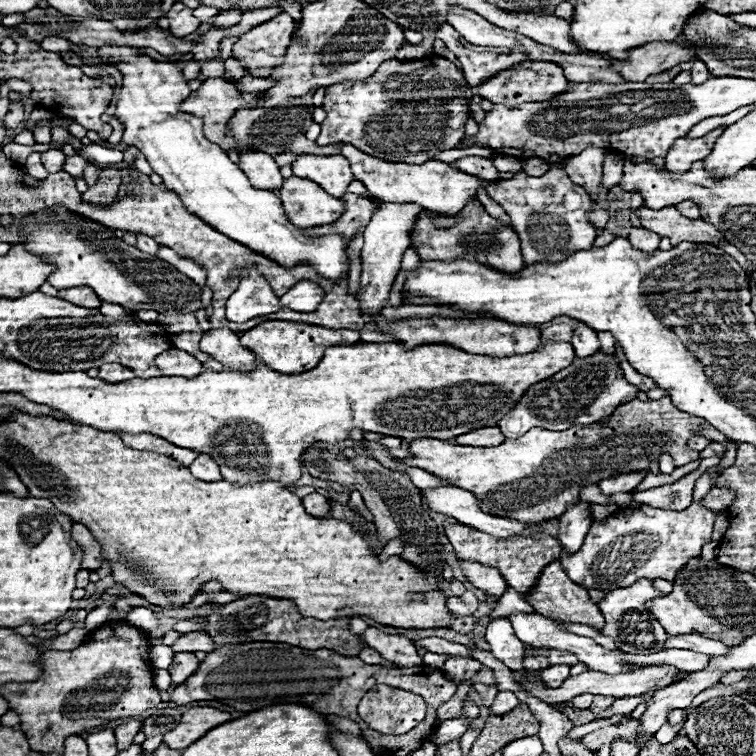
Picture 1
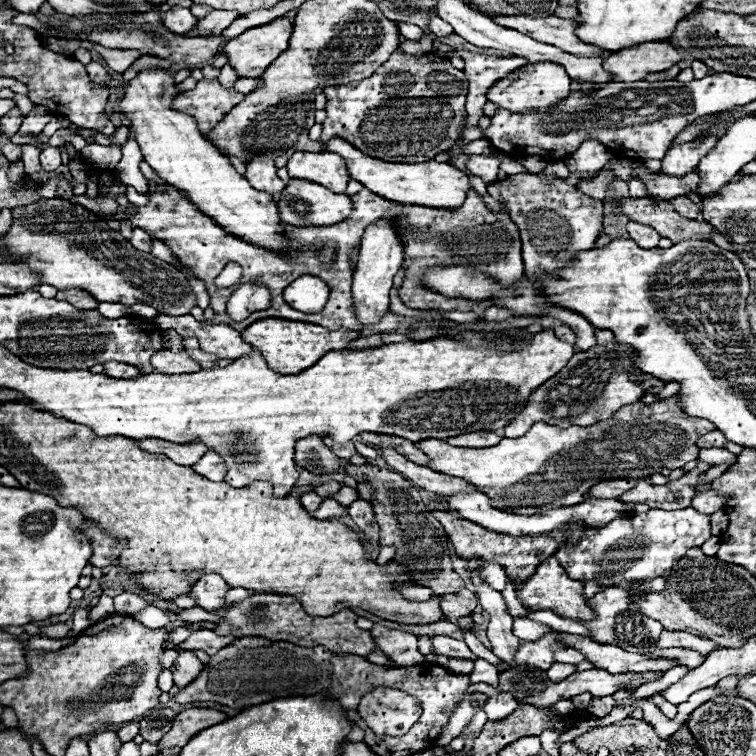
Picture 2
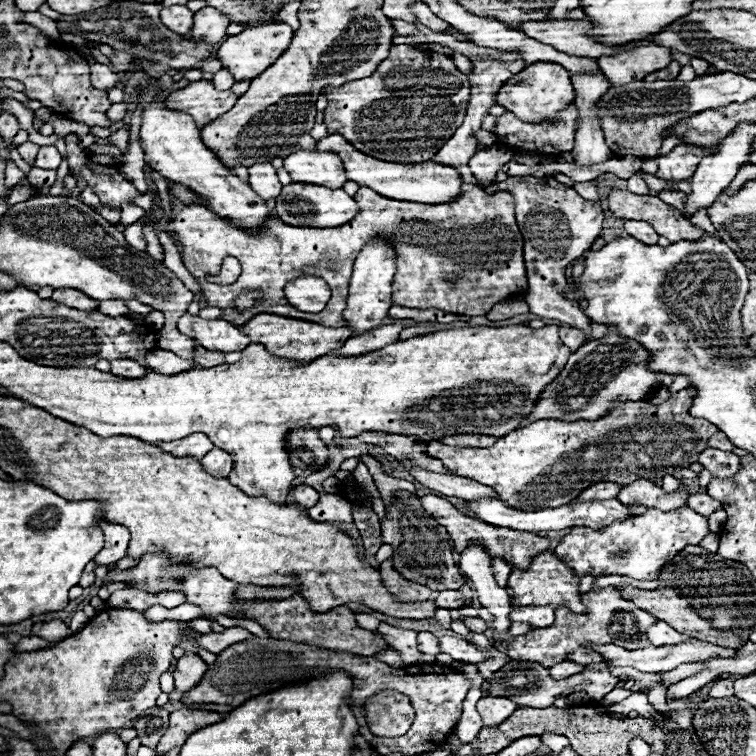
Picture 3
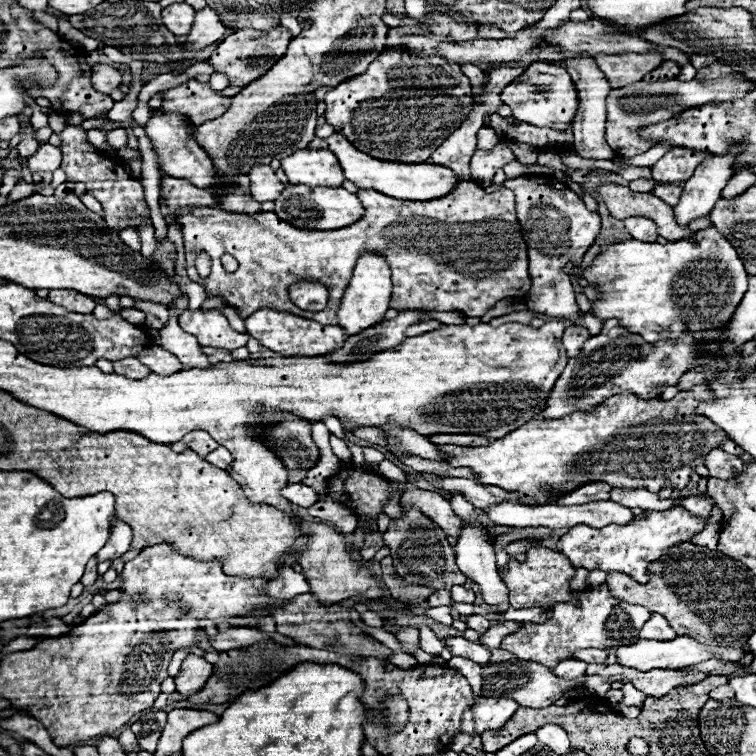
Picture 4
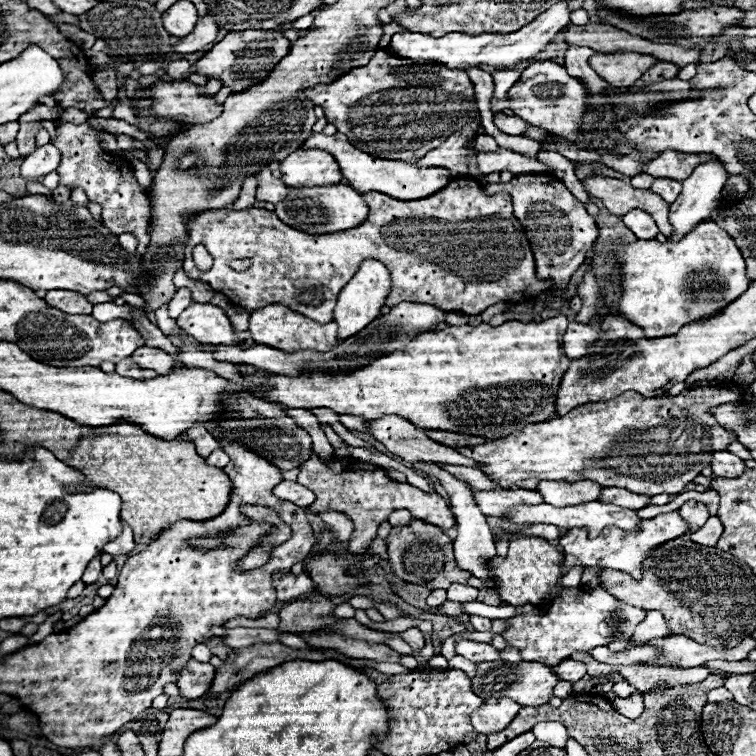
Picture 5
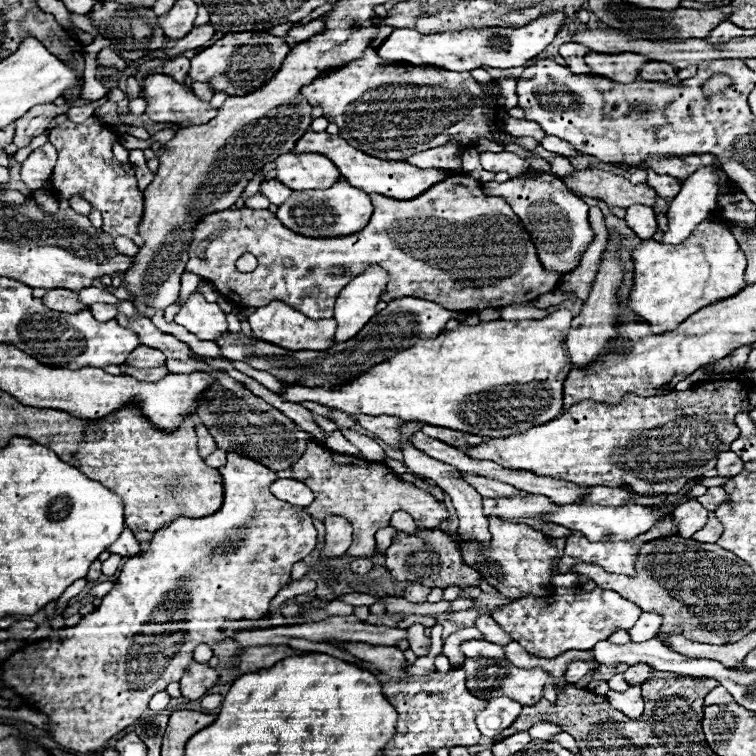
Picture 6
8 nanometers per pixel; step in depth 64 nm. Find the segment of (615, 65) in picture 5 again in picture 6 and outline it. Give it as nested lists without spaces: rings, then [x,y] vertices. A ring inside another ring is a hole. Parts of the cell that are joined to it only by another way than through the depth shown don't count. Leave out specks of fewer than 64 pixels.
[[[590,52],[584,56],[584,62],[592,70],[592,74],[610,78],[614,82],[628,84],[634,78],[638,78],[638,74],[640,74],[644,62],[648,62],[648,58],[644,58],[640,54],[632,54],[632,52],[628,52],[628,54]]]

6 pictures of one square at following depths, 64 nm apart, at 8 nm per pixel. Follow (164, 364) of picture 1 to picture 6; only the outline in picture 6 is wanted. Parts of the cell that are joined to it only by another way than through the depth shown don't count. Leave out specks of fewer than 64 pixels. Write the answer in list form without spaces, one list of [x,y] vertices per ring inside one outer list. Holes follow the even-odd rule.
[[[138,346],[128,356],[126,366],[132,366],[132,368],[156,368],[156,366],[164,366],[164,362],[166,362],[166,356],[160,350],[148,348],[148,346]]]

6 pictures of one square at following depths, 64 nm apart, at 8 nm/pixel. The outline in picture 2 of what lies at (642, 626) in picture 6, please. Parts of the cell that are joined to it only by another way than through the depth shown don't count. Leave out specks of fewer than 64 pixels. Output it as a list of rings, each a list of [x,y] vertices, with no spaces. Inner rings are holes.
[[[662,630],[658,636],[658,648],[690,648],[696,650],[700,654],[710,654],[714,650],[718,650],[720,646],[712,640],[704,640],[686,632],[674,632],[674,630]]]

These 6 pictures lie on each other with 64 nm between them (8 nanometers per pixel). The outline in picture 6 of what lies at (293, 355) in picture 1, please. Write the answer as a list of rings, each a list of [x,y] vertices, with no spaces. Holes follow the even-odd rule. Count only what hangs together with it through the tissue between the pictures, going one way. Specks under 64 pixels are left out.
[[[274,300],[268,306],[258,308],[252,316],[248,316],[252,326],[252,336],[258,340],[272,342],[276,346],[288,348],[288,350],[328,350],[334,344],[334,332],[336,332],[336,320],[312,320],[304,316],[302,312],[294,310],[292,306]]]

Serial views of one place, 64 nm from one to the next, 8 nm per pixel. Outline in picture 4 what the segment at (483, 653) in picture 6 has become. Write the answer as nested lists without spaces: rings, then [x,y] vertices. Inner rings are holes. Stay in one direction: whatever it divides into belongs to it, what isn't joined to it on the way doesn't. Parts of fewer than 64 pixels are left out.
[[[452,636],[446,640],[446,646],[450,646],[454,656],[462,656],[468,660],[474,660],[478,664],[488,664],[490,662],[490,650],[478,642],[470,642],[462,636]]]

